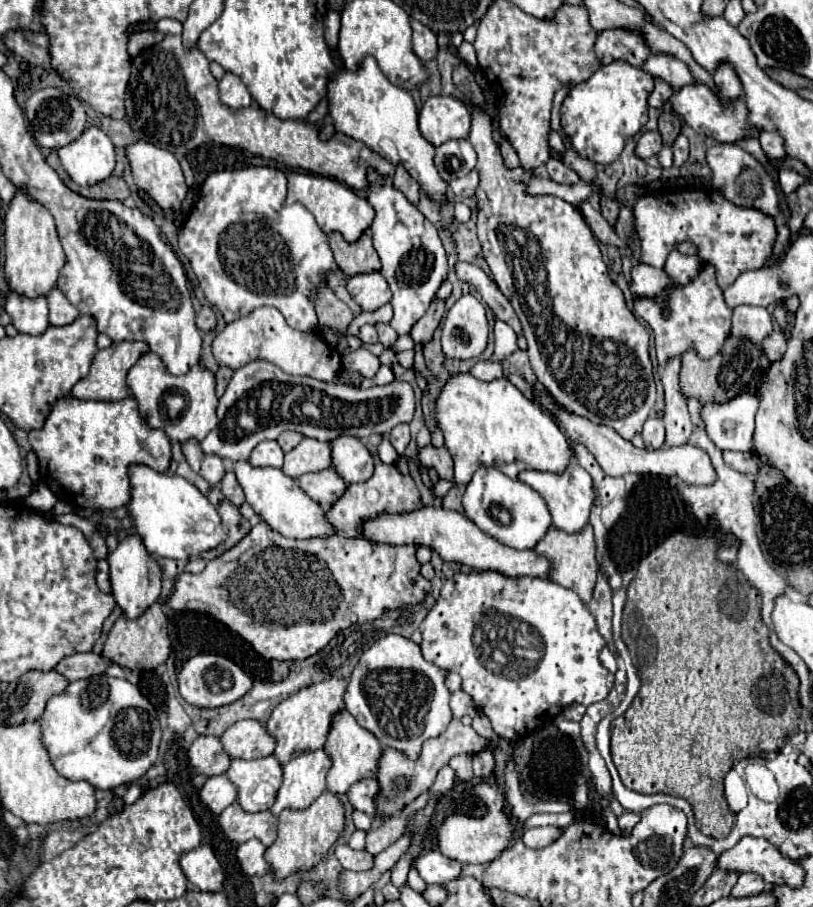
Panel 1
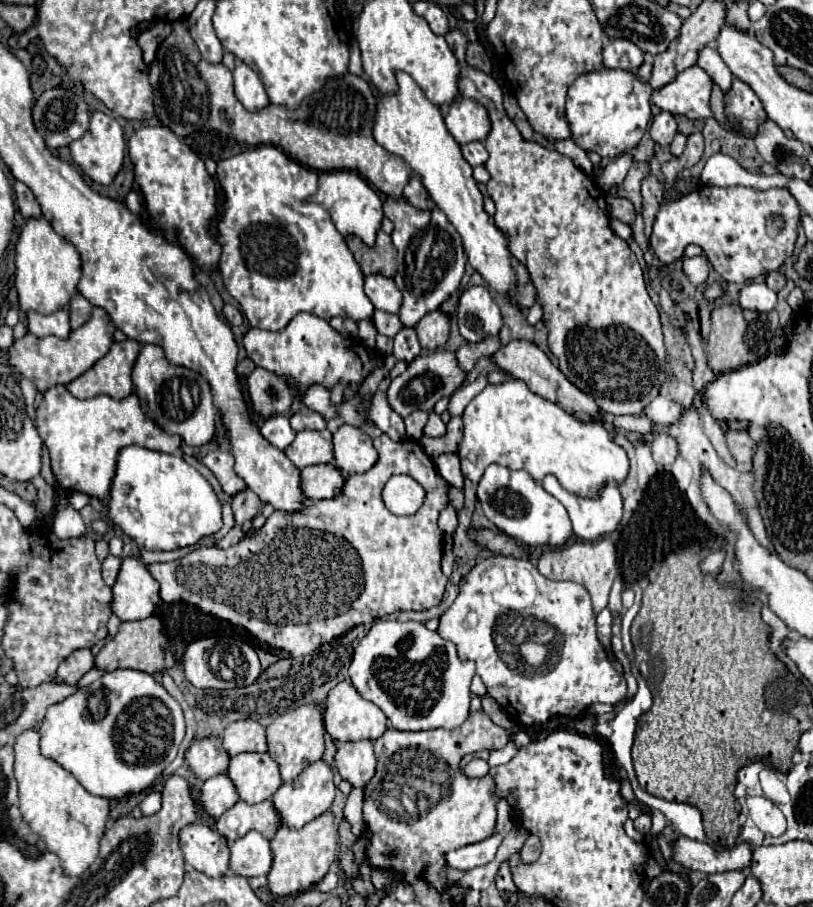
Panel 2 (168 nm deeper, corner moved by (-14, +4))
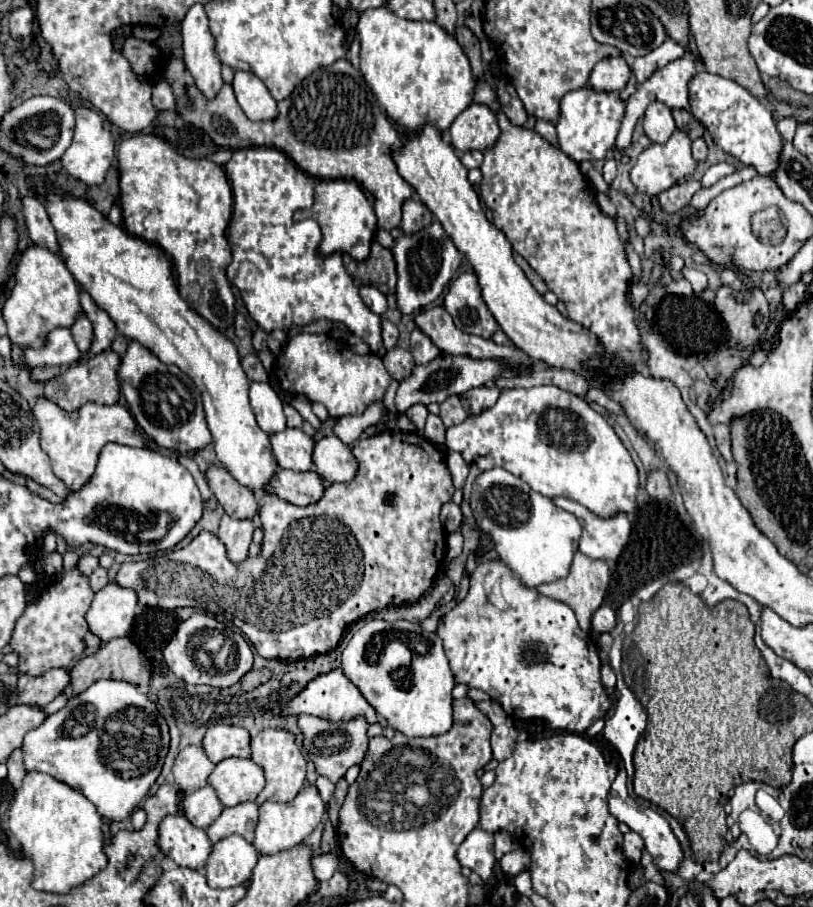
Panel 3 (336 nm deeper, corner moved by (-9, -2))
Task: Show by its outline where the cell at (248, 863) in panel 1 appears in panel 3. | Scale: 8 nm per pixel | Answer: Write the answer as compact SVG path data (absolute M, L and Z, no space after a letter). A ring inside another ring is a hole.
M227 836L213 844L205 864L205 878L211 888L233 888L251 880L259 854L241 836Z

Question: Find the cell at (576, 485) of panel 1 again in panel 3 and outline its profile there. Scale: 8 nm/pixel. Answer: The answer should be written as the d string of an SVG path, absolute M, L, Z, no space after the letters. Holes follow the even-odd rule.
M555 498L559 508L577 516L583 526L583 536L579 542L579 550L595 560L617 560L629 542L631 536L631 522L625 514L615 514L611 518L599 518L589 512L579 502L567 498Z

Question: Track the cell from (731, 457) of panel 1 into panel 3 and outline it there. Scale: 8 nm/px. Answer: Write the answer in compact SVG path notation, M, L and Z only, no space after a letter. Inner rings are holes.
M715 424L713 434L717 438L717 448L719 448L721 456L727 460L727 464L731 464L733 462L733 456L731 456L731 428L727 424Z

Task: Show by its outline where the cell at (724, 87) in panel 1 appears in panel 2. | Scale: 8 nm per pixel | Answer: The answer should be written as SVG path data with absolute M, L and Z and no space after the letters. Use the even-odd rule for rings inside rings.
M734 78L732 90L724 96L724 100L730 122L738 126L744 132L744 136L754 136L758 124L766 120L762 102L754 94L754 90L740 78Z

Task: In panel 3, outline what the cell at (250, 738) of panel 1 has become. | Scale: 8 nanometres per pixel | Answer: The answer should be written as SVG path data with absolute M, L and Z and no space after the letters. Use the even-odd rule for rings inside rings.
M215 724L207 728L205 738L203 738L203 750L207 758L217 764L223 758L237 756L237 758L249 758L251 748L249 748L249 732L239 726L223 726Z

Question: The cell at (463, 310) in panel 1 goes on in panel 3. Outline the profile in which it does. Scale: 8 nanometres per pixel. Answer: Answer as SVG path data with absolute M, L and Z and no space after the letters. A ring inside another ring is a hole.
M463 272L449 284L443 306L453 316L455 326L467 334L477 334L489 340L499 328L481 298L475 272Z

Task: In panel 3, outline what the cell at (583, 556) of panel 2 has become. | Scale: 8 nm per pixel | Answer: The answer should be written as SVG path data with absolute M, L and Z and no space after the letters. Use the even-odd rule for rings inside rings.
M577 552L567 578L551 582L551 584L541 584L537 590L547 598L553 598L553 600L559 600L559 602L571 606L571 610L577 616L579 628L583 628L583 632L589 632L591 630L591 616L601 606L601 602L605 598L609 578L611 578L611 574L609 574L609 568L607 568L607 564L603 560L591 560L589 556L583 556L581 552Z

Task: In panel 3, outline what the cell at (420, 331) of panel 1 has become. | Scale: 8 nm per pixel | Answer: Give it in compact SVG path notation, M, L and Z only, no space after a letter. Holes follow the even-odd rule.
M415 328L411 332L411 348L409 350L413 354L415 364L429 364L431 360L435 360L441 354L441 350L419 328Z

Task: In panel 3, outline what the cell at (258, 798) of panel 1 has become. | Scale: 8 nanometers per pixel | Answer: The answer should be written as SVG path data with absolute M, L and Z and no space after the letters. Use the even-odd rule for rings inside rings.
M225 758L209 774L207 784L217 792L223 806L235 806L239 802L255 800L263 790L263 770L245 758Z

